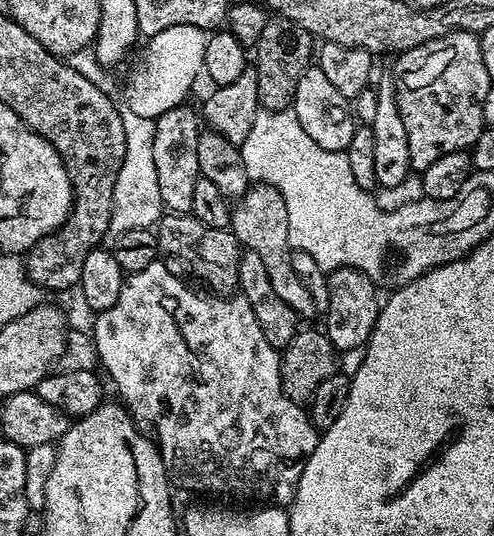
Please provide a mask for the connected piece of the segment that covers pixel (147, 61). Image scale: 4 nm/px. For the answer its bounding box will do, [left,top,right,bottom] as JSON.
[124,25,207,120]

